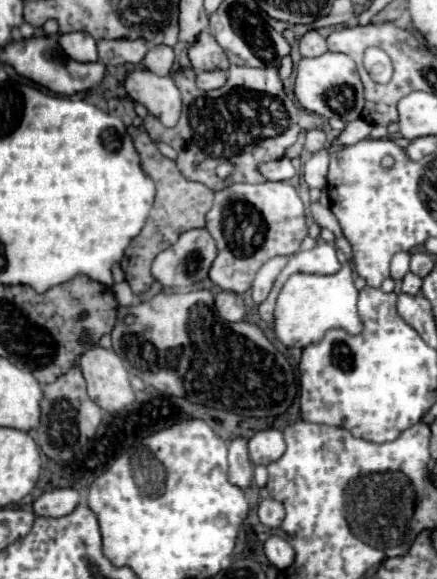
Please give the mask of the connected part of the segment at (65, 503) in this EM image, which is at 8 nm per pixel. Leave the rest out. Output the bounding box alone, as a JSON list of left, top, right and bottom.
[33,487,81,517]

